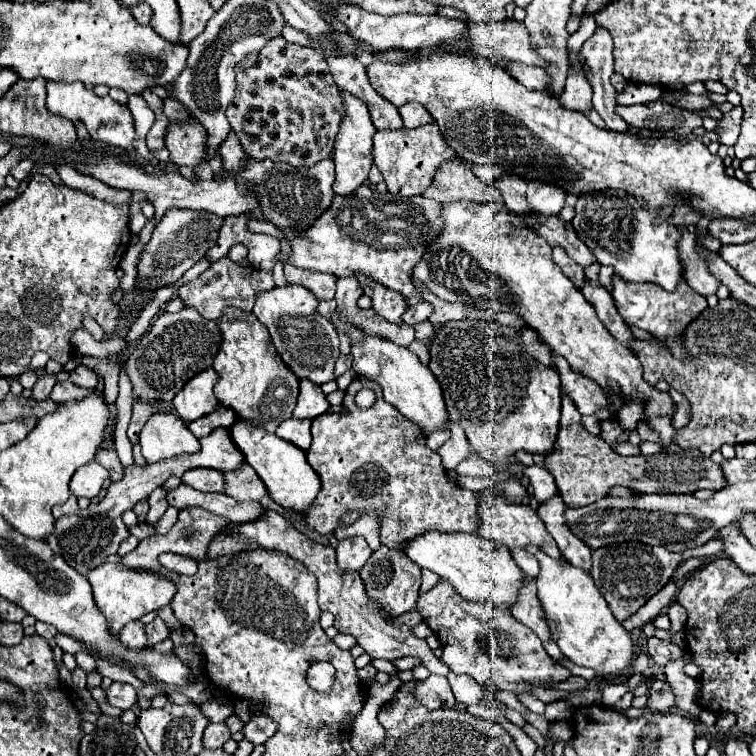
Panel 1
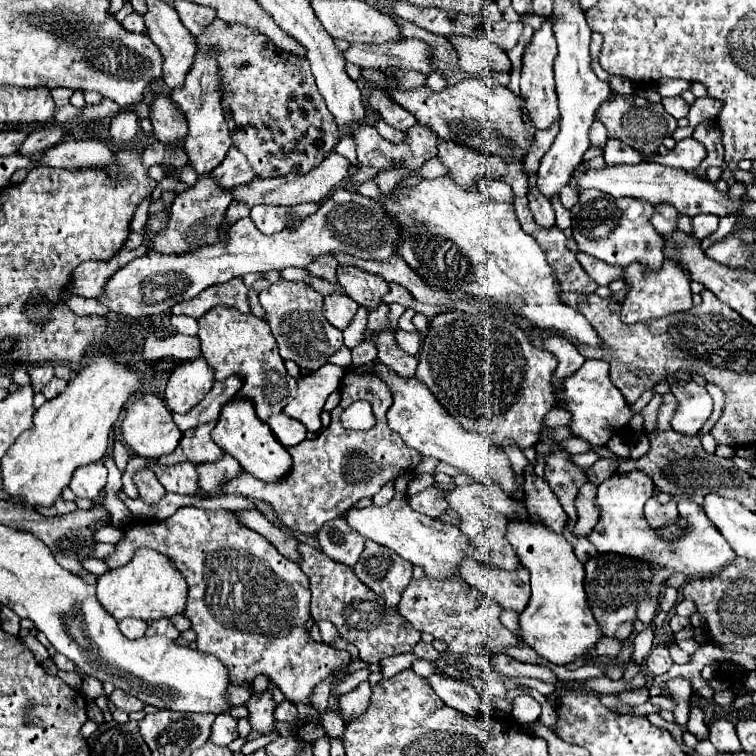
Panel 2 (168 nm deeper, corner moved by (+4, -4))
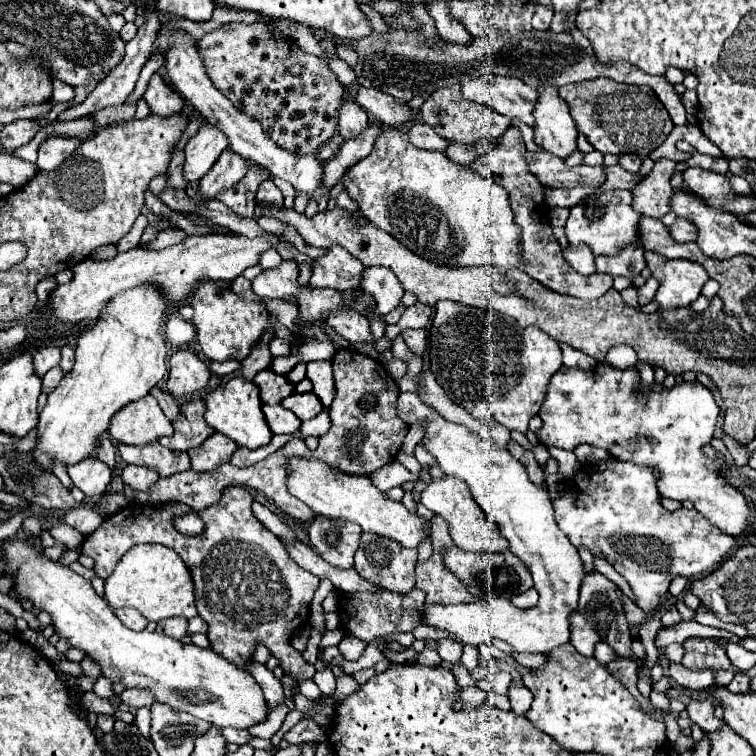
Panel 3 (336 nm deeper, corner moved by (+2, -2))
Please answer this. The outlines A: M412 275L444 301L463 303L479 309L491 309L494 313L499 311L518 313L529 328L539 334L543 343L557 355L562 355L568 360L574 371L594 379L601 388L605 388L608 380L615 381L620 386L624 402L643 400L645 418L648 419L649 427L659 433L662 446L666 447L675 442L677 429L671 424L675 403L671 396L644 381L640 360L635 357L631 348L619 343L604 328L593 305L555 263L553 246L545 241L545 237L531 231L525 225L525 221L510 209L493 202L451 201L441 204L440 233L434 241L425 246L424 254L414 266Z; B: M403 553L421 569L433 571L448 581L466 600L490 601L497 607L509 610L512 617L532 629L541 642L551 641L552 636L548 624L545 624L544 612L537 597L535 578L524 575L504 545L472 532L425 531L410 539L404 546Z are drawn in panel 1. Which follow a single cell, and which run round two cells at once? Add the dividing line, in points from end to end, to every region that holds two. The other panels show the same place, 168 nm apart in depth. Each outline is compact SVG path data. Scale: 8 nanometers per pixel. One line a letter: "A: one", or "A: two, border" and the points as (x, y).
A: one
B: two, border (524, 575), (516, 597), (508, 605), (509, 609)

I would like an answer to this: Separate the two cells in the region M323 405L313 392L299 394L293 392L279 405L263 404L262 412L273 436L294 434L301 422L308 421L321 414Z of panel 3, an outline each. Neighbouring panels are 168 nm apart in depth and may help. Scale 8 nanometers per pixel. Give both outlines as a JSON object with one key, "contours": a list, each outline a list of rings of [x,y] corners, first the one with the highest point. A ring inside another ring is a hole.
{"contours":[[[[293,392],[293,394],[284,398],[281,407],[291,411],[297,419],[300,419],[300,422],[313,419],[323,410],[322,403],[313,392],[303,394]]],[[[263,404],[262,412],[273,436],[294,434],[301,427],[300,419],[297,419],[291,411],[282,408],[281,404],[273,406]]]]}

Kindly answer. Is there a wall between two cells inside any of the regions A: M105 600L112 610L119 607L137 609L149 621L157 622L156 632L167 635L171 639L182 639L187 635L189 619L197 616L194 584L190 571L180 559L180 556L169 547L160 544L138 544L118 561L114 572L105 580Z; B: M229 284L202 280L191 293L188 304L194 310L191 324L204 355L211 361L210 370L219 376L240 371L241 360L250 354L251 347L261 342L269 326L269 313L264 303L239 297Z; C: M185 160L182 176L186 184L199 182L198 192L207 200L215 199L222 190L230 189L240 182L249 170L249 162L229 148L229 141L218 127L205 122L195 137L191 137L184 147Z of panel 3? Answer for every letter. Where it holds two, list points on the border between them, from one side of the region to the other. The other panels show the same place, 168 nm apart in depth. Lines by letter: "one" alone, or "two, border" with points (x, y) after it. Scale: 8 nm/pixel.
A: two, border (188, 620), (184, 616), (174, 616), (161, 618), (156, 621)
B: two, border (210, 360), (225, 360), (240, 360)
C: two, border (228, 148), (217, 157), (213, 165), (199, 179), (199, 182)

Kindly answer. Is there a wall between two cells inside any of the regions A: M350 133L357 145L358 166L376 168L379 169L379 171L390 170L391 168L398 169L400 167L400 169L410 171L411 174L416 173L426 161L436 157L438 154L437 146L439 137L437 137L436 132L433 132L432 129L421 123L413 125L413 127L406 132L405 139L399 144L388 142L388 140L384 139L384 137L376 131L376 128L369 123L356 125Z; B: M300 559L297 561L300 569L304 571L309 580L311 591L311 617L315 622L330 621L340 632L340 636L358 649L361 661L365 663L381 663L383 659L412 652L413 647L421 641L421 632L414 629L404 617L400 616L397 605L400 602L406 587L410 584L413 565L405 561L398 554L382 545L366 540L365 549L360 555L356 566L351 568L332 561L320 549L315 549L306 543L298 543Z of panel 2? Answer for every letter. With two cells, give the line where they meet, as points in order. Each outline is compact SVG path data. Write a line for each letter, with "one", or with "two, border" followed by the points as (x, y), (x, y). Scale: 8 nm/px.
A: one
B: two, border (353, 568), (353, 572), (371, 590), (376, 592), (388, 606), (396, 607)

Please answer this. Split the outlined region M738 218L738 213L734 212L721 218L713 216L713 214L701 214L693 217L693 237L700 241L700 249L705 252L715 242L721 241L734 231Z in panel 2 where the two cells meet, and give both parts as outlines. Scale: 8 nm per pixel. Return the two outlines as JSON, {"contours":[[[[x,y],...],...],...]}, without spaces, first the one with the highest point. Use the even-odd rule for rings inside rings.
{"contours":[[[[731,213],[725,217],[721,217],[718,229],[712,235],[707,238],[700,240],[701,248],[703,252],[708,250],[715,242],[721,241],[726,235],[729,235],[735,230],[735,224],[739,218],[738,213]]],[[[701,214],[693,217],[693,237],[703,240],[712,235],[718,229],[720,218],[713,214]]]]}

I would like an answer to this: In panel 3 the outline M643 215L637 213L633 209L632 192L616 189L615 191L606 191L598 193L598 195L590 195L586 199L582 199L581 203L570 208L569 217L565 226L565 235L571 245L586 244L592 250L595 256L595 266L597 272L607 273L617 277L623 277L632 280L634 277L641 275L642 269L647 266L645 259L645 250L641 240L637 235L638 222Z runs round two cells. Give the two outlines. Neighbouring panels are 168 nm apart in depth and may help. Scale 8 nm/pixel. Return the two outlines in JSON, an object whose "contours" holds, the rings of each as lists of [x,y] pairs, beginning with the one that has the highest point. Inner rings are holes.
{"contours":[[[[616,189],[590,195],[570,208],[565,235],[571,245],[586,244],[594,256],[616,255],[624,246],[643,247],[637,235],[638,222],[643,215],[633,209],[632,192]]],[[[624,246],[623,249],[616,255],[595,256],[595,266],[597,268],[597,272],[607,273],[613,275],[613,277],[622,275],[623,277],[632,280],[634,277],[641,275],[642,269],[647,266],[645,250],[643,247],[638,246]]]]}

